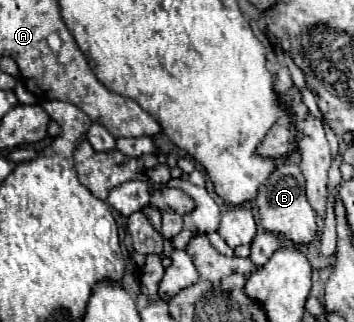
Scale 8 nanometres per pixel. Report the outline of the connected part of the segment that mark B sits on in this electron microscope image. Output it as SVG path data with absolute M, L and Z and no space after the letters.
M280 163L274 173L260 185L256 195L256 205L260 211L260 223L266 231L284 235L294 243L310 243L318 235L316 213L306 199L306 179L296 163Z

